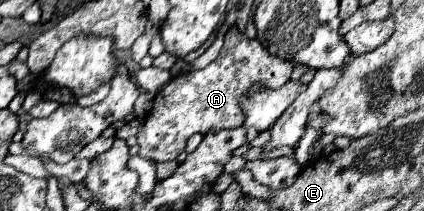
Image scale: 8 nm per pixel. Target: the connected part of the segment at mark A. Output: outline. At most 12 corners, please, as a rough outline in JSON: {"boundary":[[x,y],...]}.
{"boundary":[[236,27],[216,61],[174,77],[140,129],[140,157],[236,129],[240,99],[288,83],[292,63]]}

